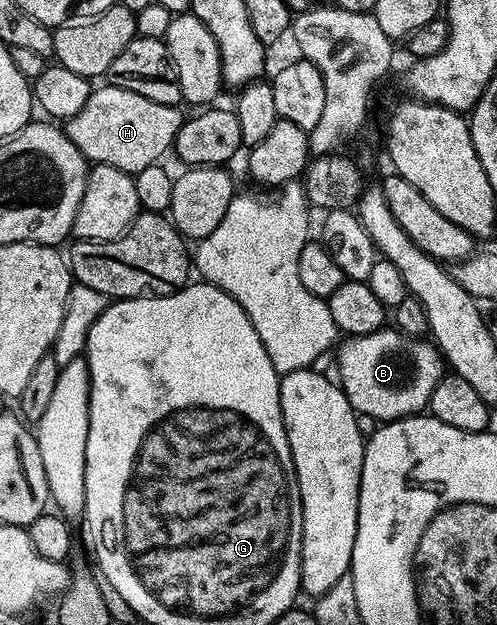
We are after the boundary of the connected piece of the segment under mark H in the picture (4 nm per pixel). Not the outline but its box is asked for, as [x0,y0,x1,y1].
[64,86,184,176]

